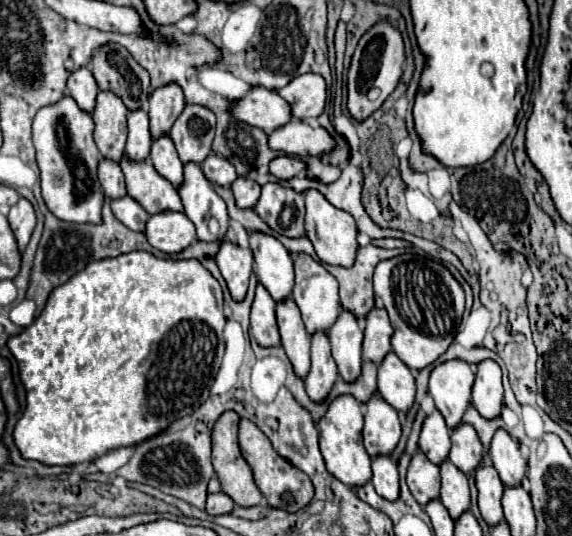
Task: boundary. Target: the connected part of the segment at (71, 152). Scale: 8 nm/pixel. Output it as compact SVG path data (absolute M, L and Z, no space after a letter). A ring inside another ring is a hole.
M65 95L59 103L43 107L33 119L33 145L41 171L41 195L47 209L67 223L101 223L103 191L97 179L99 149L93 141L93 119L81 111L73 97Z

